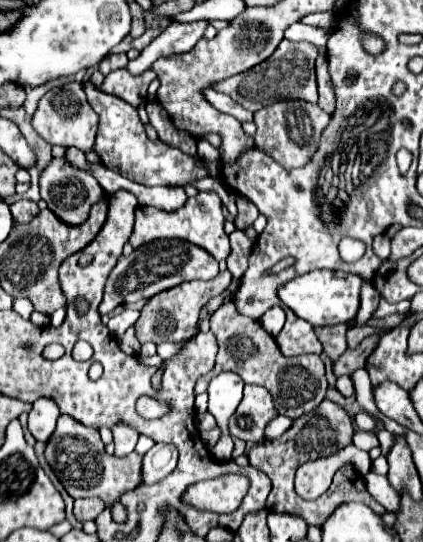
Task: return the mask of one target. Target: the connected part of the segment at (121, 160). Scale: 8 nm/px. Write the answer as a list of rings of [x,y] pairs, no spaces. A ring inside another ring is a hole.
[[[86,83],[86,95],[92,105],[92,109],[98,113],[102,127],[98,127],[98,135],[94,141],[94,151],[100,155],[102,163],[110,167],[112,171],[118,171],[120,175],[142,183],[146,187],[154,185],[188,185],[192,181],[208,177],[206,167],[198,163],[198,159],[182,153],[176,147],[170,147],[166,143],[152,143],[146,133],[144,125],[136,113],[136,107],[128,105],[126,101],[106,95],[98,91],[92,83]]]

